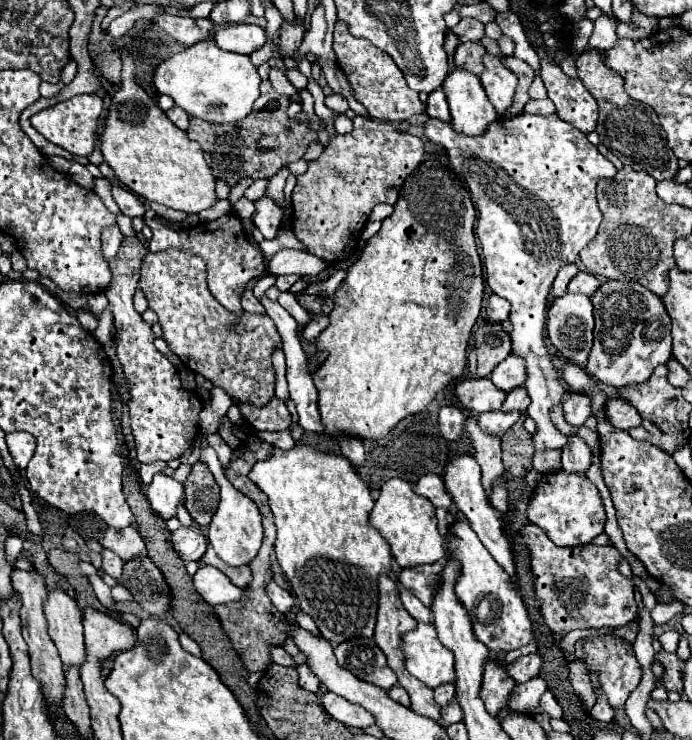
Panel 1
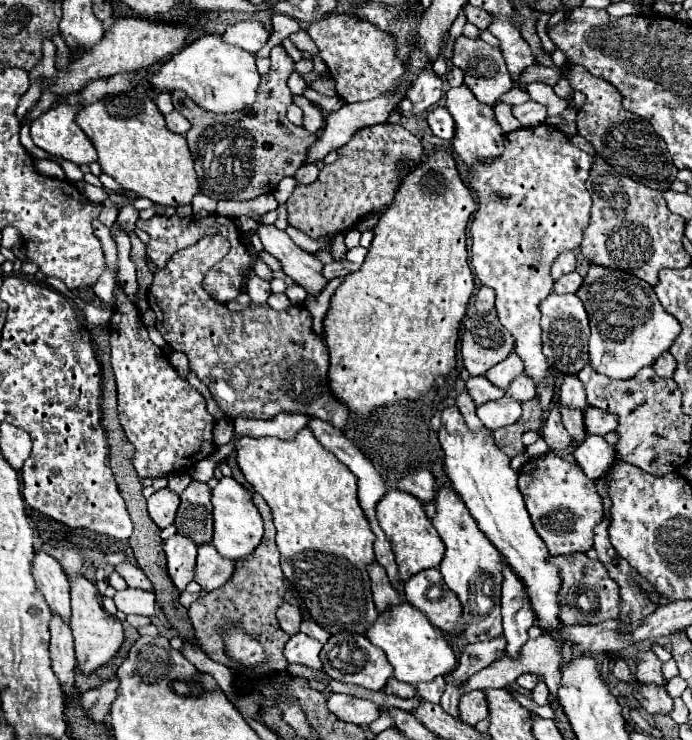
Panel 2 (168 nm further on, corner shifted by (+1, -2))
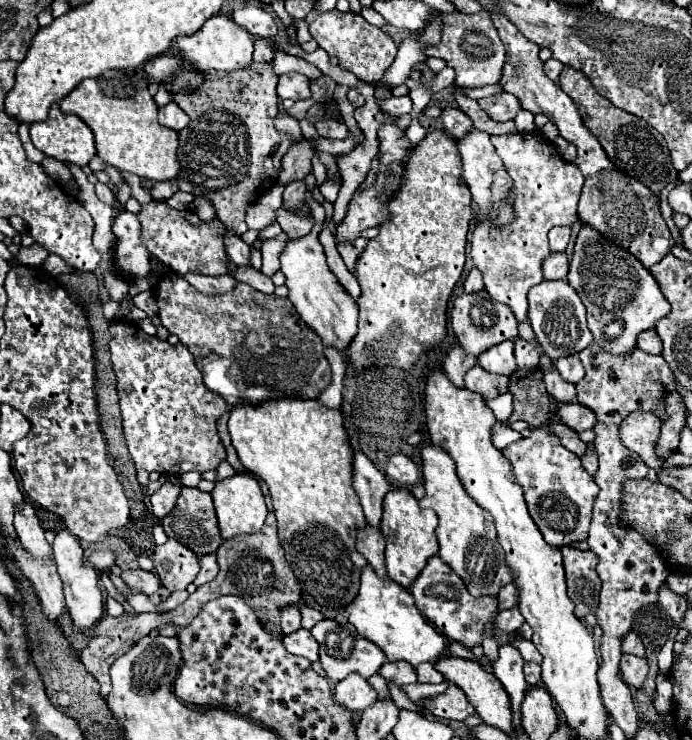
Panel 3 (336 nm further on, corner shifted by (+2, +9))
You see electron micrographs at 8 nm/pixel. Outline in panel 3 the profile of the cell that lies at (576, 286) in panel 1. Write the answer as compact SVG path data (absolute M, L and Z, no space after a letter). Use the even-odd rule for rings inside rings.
M549 253L543 263L543 277L545 279L567 279L567 269L569 269L569 259L565 253Z

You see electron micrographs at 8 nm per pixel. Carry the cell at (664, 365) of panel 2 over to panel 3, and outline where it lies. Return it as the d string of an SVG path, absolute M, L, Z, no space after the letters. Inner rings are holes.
M647 329L647 331L641 331L637 335L637 347L651 353L651 355L659 355L661 353L661 339L657 337L655 329Z

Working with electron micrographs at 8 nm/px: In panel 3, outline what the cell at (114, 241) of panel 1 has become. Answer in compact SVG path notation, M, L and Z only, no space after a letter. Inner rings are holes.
M95 183L95 193L101 201L105 201L107 205L115 205L115 193L111 191L109 185L103 185L103 183Z

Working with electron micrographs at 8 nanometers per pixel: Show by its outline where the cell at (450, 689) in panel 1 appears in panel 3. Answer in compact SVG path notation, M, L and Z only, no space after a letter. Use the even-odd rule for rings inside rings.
M425 663L425 665L417 665L417 675L419 675L419 681L421 683L441 683L445 681L443 675L439 675L435 669L433 669L433 663Z

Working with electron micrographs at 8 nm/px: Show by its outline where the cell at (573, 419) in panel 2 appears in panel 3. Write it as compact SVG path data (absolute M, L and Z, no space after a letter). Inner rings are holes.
M551 365L549 369L543 369L543 381L545 381L545 387L547 391L559 401L559 403L571 403L575 401L577 393L575 393L575 385L565 381L557 369Z

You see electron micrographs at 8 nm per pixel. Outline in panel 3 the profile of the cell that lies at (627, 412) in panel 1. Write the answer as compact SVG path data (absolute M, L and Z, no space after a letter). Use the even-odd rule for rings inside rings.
M575 401L575 403L559 405L557 417L561 419L563 425L567 425L569 429L573 429L573 431L577 431L577 433L593 427L593 413L589 413L589 409L581 407L577 401Z

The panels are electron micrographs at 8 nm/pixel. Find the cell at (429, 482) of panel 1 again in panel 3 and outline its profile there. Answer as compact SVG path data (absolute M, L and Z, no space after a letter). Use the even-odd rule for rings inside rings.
M397 453L397 455L393 455L389 459L389 463L385 467L385 473L387 473L389 479L397 481L399 485L407 485L407 487L413 487L415 483L421 481L417 465L409 457L405 457L401 453Z

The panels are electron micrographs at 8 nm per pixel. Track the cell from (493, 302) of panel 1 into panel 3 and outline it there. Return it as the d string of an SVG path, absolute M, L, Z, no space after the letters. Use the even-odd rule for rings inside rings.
M473 267L473 269L469 271L469 275L465 277L463 289L465 289L465 293L477 293L477 291L483 289L483 277L481 277L481 273L479 273L475 267Z

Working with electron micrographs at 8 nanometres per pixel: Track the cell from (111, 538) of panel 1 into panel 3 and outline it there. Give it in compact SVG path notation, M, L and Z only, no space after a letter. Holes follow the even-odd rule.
M143 569L137 571L123 571L121 579L129 585L129 589L145 593L145 595L153 595L159 589L159 577L155 573L147 573Z

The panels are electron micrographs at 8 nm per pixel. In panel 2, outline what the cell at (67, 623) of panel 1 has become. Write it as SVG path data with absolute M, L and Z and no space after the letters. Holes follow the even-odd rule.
M36 548L36 558L34 558L34 580L38 584L40 594L48 602L50 610L54 610L62 622L70 624L70 582L52 556L48 556L42 548Z

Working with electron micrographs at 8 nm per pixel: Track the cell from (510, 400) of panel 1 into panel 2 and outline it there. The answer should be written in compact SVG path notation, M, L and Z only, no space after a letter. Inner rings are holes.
M522 374L522 376L518 376L518 378L510 384L510 388L506 390L506 396L508 396L508 398L514 398L514 400L518 400L518 402L532 400L532 398L536 396L536 386L530 384L530 380L526 380L526 376Z

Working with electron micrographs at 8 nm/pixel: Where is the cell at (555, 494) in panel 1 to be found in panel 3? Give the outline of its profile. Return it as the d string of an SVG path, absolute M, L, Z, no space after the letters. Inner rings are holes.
M547 425L533 429L529 437L519 439L501 453L511 463L515 481L523 487L529 515L539 527L543 539L553 547L565 547L569 543L583 541L587 537L589 517L599 489L593 477L583 469L579 457L569 453L561 441L549 433Z

